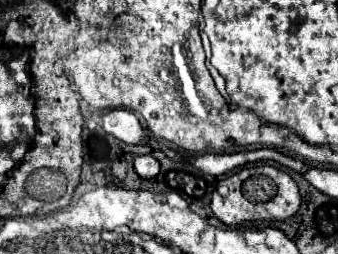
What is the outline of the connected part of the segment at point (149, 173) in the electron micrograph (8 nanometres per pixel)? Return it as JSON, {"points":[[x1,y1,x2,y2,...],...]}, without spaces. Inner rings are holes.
{"points":[[142,155,142,157,136,157,134,159,134,167,136,167,136,173,144,179,150,179,150,177,156,177,160,173,160,163,152,157,152,155]]}

